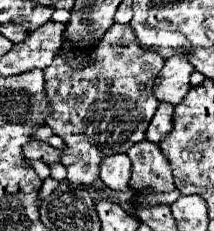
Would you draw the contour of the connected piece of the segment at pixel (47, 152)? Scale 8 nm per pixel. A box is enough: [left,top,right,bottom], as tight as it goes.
[22,141,58,163]

